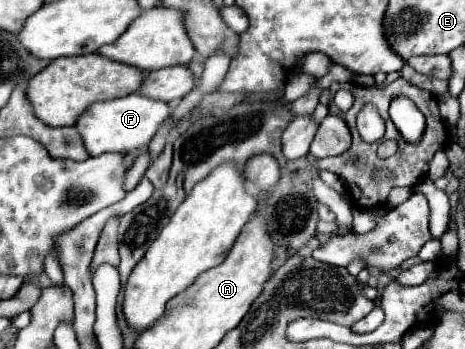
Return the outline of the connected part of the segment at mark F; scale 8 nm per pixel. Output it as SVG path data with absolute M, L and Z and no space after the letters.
M139 94L95 102L77 118L77 132L83 140L85 150L91 156L99 156L105 152L135 152L145 148L155 136L157 128L169 118L169 106L159 100L149 100Z

